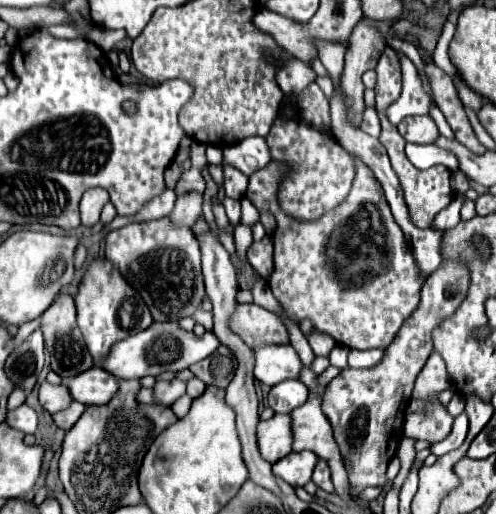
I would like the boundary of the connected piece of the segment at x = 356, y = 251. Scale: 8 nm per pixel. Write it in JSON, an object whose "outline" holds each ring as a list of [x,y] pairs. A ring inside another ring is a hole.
{"outline":[[[353,153],[351,157],[355,161],[355,181],[351,193],[343,203],[331,209],[331,213],[325,213],[315,221],[297,221],[289,213],[283,213],[279,205],[277,189],[289,167],[287,163],[283,165],[279,161],[271,161],[267,169],[253,173],[249,177],[249,189],[245,195],[251,199],[251,203],[257,205],[259,211],[269,209],[277,219],[277,229],[273,233],[275,267],[269,279],[269,287],[275,299],[283,305],[285,313],[291,315],[291,319],[297,323],[309,319],[313,323],[313,329],[331,335],[339,345],[343,343],[351,349],[387,349],[387,345],[391,345],[391,341],[395,339],[401,323],[419,305],[419,291],[423,279],[419,277],[403,231],[391,217],[379,181],[375,181],[375,175],[371,173],[371,169],[367,169],[367,165],[359,161],[359,157],[355,157]],[[333,235],[339,235],[341,243],[335,257],[329,257],[329,239]]]}

